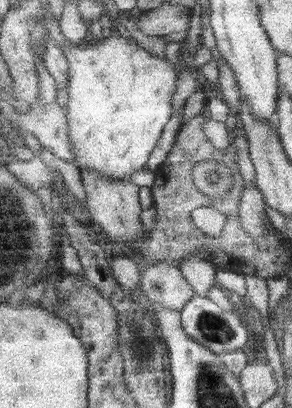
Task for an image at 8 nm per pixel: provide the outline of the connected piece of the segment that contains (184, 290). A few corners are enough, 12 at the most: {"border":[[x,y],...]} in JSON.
{"border":[[156,262],[141,292],[182,311],[197,294],[179,264]]}

